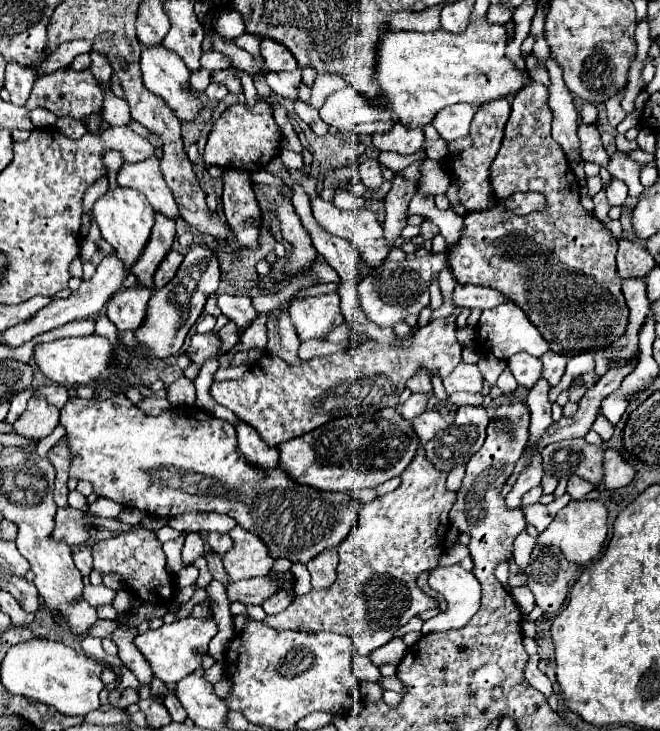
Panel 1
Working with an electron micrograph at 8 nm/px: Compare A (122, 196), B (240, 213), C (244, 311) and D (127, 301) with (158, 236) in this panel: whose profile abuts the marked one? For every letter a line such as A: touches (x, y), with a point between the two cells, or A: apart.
A: touches (146, 244)
B: apart
C: apart
D: touches (144, 286)

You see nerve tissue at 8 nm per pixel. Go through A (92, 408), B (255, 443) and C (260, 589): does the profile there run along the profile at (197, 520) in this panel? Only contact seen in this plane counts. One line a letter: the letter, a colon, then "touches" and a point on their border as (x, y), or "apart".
A: touches (206, 512)
B: apart
C: apart

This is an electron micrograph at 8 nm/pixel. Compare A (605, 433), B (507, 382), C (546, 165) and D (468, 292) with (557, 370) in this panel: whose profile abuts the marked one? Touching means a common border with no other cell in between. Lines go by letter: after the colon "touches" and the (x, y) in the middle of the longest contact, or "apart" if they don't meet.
A: apart
B: apart
C: touches (558, 353)
D: apart

